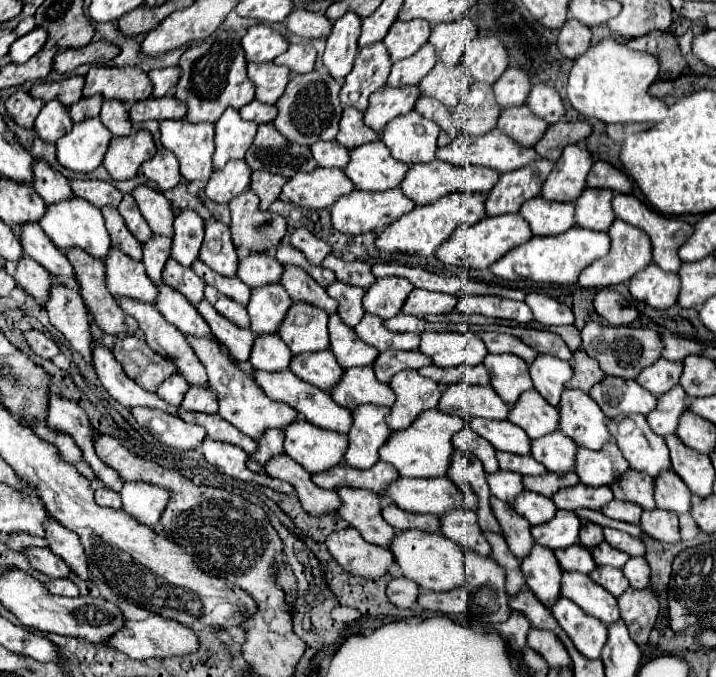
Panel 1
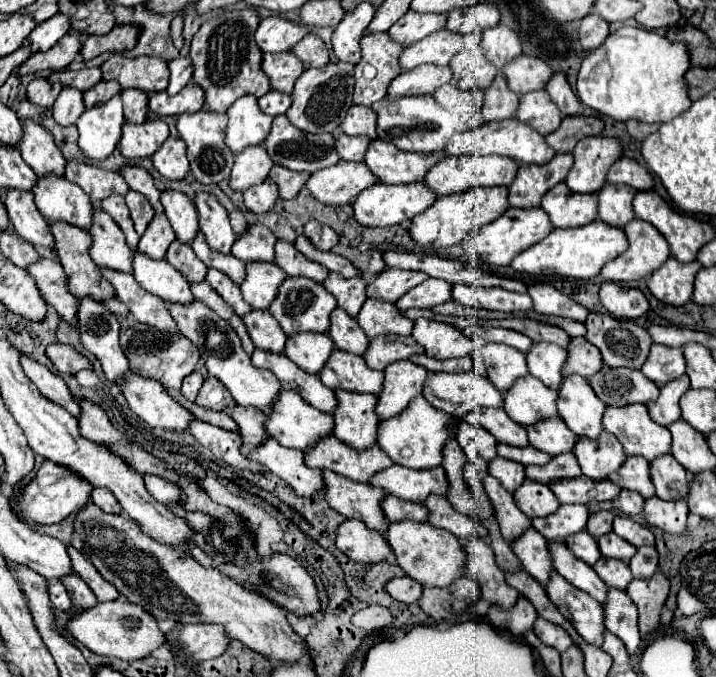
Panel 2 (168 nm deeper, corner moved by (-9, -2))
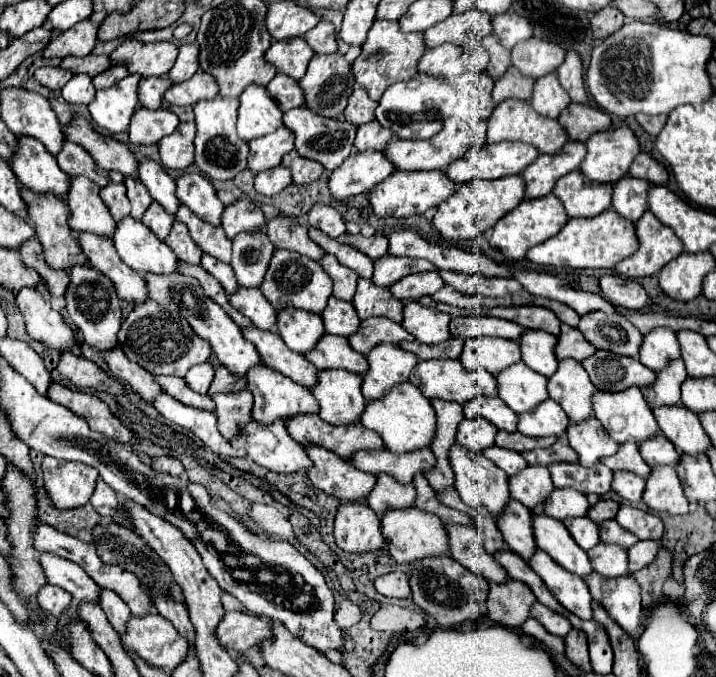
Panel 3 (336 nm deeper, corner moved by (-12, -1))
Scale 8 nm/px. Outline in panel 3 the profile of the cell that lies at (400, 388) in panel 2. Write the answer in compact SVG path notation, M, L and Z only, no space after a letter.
M390 342L374 346L368 354L368 372L362 374L362 394L366 400L376 400L400 382L406 382L412 368L418 364L416 354L400 350Z

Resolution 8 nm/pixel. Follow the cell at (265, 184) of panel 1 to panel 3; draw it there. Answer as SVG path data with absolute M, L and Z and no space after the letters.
M296 150L288 152L284 156L282 164L292 172L292 178L296 184L310 184L324 174L324 166L320 166L320 162L300 158L300 154L296 154Z

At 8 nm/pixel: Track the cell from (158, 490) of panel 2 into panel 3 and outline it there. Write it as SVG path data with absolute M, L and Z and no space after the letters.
M156 456L156 458L152 458L152 468L160 470L160 472L166 472L166 474L172 474L172 476L180 476L184 472L182 462L178 458L172 458L172 456Z

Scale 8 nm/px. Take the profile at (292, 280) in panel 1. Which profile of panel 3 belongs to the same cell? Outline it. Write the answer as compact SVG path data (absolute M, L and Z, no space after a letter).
M278 214L266 222L266 234L276 248L288 248L306 254L312 260L320 260L324 250L308 238L308 226L302 226L294 216Z

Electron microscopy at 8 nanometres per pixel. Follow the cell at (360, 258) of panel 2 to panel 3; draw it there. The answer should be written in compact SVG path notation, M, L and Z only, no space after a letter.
M344 232L338 242L342 244L350 244L354 248L358 248L360 252L364 252L368 258L376 260L380 256L386 254L388 250L388 238L384 234L374 234L374 236L362 236L362 234L348 234Z

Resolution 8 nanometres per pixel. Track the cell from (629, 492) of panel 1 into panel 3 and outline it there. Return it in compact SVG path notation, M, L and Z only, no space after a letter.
M624 442L618 444L618 452L614 456L604 458L602 462L610 468L610 470L628 470L632 474L638 474L642 478L648 478L650 474L650 466L642 460L640 452L638 452L638 444L636 442Z

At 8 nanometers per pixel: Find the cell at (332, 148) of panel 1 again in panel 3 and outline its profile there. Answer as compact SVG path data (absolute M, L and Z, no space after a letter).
M372 120L372 122L366 122L364 126L358 126L354 146L358 150L384 150L390 138L392 138L390 130L384 130L384 126Z

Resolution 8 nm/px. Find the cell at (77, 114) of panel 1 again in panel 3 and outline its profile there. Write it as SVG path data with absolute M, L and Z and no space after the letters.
M110 66L104 74L98 74L96 78L94 78L94 86L98 88L98 90L102 90L102 88L110 88L110 86L114 86L116 82L120 82L122 78L126 78L128 76L128 68L126 66Z

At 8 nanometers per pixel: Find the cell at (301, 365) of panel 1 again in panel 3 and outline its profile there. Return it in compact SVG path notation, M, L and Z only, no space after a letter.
M284 308L276 314L278 334L286 346L298 354L306 354L324 336L324 324L318 314L308 314L306 310Z

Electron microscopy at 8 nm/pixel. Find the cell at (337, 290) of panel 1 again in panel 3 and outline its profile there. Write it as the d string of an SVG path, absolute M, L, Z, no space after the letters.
M324 254L320 264L334 282L334 296L340 300L352 300L352 296L356 292L358 274L354 270L348 270L346 266L340 266L340 262L336 262L336 258L332 258L332 254Z

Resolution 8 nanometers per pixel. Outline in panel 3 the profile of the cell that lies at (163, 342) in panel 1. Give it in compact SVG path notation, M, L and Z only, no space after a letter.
M78 232L78 242L88 262L114 282L116 294L120 298L134 302L134 304L142 304L148 300L144 276L136 274L134 270L130 270L130 266L126 266L120 260L120 256L116 254L114 242L110 238Z

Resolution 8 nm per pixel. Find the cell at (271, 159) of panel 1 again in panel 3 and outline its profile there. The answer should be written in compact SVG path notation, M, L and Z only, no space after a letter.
M300 106L300 108L284 112L284 126L296 134L298 154L320 162L330 172L336 170L354 150L356 126L352 126L350 122L340 120L340 118L324 118L324 116L316 114L314 110L308 110L308 106Z

